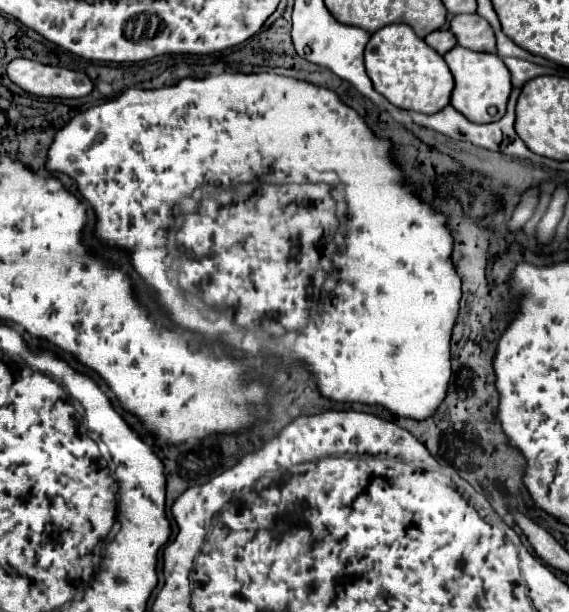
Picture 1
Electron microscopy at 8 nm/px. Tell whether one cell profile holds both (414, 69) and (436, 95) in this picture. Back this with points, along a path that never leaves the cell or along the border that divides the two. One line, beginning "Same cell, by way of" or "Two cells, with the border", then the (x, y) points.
Same cell, by way of (440, 69)

